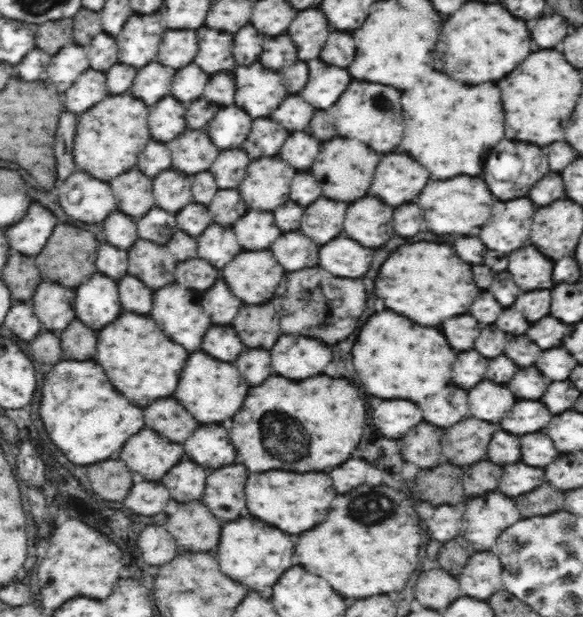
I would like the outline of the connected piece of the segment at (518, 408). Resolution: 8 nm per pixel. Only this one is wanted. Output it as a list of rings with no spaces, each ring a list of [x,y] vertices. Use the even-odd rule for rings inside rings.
[[[518,401],[506,417],[500,421],[500,427],[514,435],[534,433],[544,429],[552,419],[552,413],[540,401]]]

